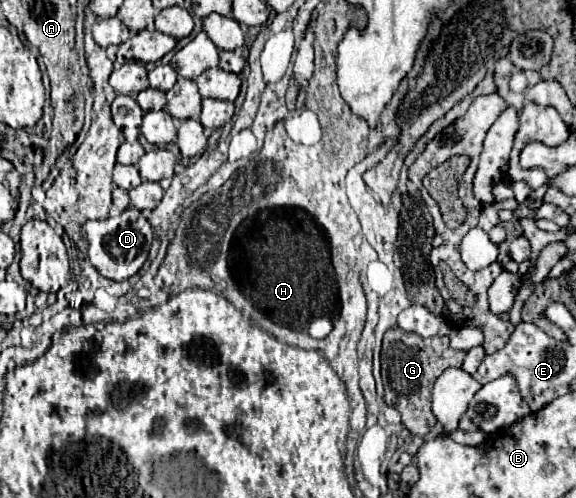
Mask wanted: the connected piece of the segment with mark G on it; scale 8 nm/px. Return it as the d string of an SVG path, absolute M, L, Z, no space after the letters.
M392 328L384 334L382 344L382 378L388 386L388 390L394 392L394 406L402 414L402 424L418 436L426 436L434 424L436 416L432 414L430 406L430 390L434 388L434 380L450 368L462 368L462 362L466 358L464 350L454 350L450 346L448 336L434 336L434 338L422 338L414 332L404 332L400 328Z

